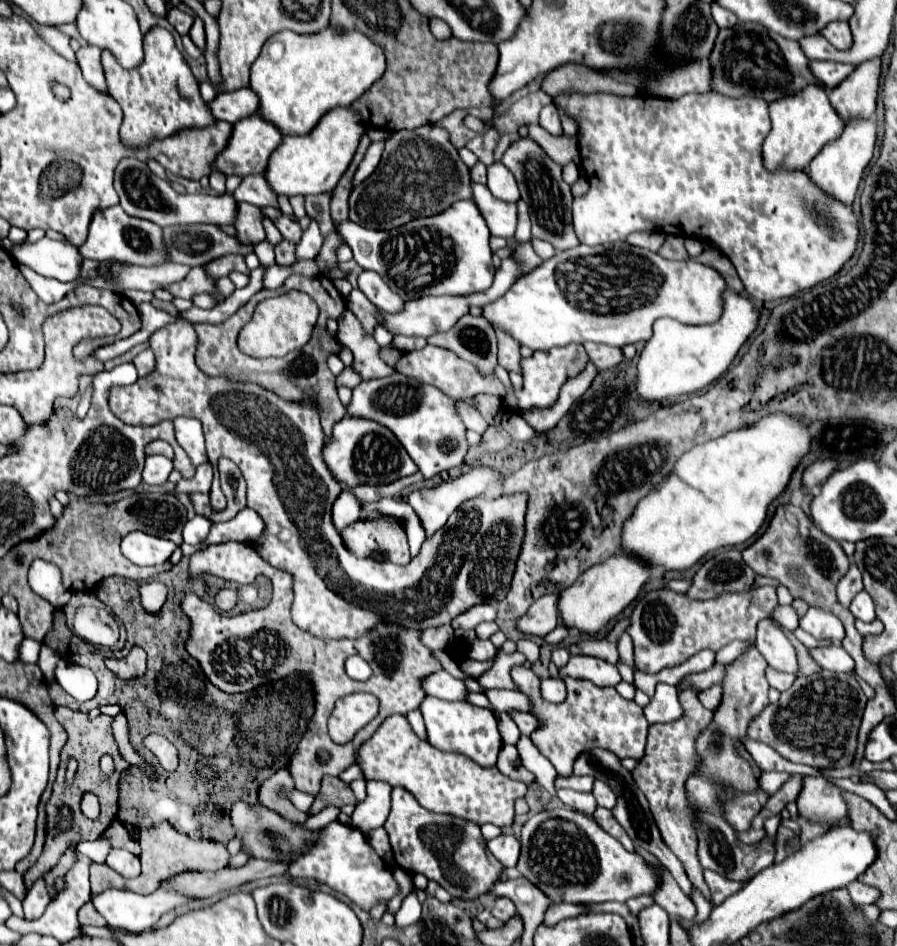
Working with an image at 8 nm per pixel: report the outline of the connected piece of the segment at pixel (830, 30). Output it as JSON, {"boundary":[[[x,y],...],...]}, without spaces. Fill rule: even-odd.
{"boundary":[[[830,22],[820,30],[820,34],[838,50],[846,50],[852,46],[852,34],[848,22]]]}

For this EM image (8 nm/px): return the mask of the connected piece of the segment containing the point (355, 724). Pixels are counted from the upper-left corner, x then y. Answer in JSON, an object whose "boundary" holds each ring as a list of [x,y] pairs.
{"boundary":[[[352,694],[336,702],[328,720],[330,736],[336,744],[346,744],[362,726],[376,716],[376,698],[372,694]]]}

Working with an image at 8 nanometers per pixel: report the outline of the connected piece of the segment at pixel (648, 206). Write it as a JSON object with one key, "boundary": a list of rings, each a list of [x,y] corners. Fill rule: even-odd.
{"boundary":[[[708,92],[708,94],[684,94],[682,98],[676,100],[664,100],[664,98],[652,98],[652,96],[614,96],[614,94],[560,94],[556,96],[556,102],[576,118],[578,122],[578,144],[580,144],[580,158],[582,158],[582,168],[588,176],[590,190],[584,196],[574,198],[572,204],[572,220],[574,220],[574,232],[582,244],[596,246],[604,242],[624,242],[628,234],[636,230],[650,230],[660,232],[660,234],[678,234],[682,236],[700,236],[708,242],[714,242],[724,256],[730,258],[730,262],[736,266],[746,292],[760,302],[772,302],[780,298],[788,298],[796,294],[798,290],[812,288],[814,284],[834,276],[842,264],[852,256],[856,248],[856,238],[858,238],[858,218],[852,214],[850,206],[844,206],[832,198],[828,198],[824,192],[820,192],[808,178],[806,170],[798,172],[774,172],[768,174],[768,170],[762,166],[762,142],[766,134],[770,132],[770,118],[768,118],[768,104],[762,98],[728,98],[718,92]]]}

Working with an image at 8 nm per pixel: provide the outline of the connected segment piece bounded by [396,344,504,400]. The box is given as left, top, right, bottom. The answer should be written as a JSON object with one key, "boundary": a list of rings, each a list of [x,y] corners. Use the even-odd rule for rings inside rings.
{"boundary":[[[428,344],[422,350],[414,350],[414,352],[402,354],[400,360],[396,362],[396,370],[400,374],[404,374],[406,378],[416,378],[416,382],[424,382],[424,384],[436,386],[438,390],[442,390],[444,394],[448,394],[452,400],[472,398],[472,396],[476,396],[480,392],[484,392],[484,394],[496,394],[496,396],[504,398],[504,386],[502,386],[502,382],[498,378],[494,378],[494,376],[482,376],[470,362],[464,362],[456,354],[452,354],[450,350],[444,350],[440,346]]]}

